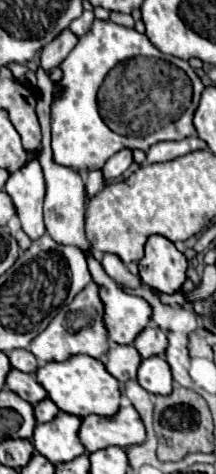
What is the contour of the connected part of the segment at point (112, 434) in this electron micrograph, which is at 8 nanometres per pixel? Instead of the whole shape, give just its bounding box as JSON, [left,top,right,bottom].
[78,399,146,453]

